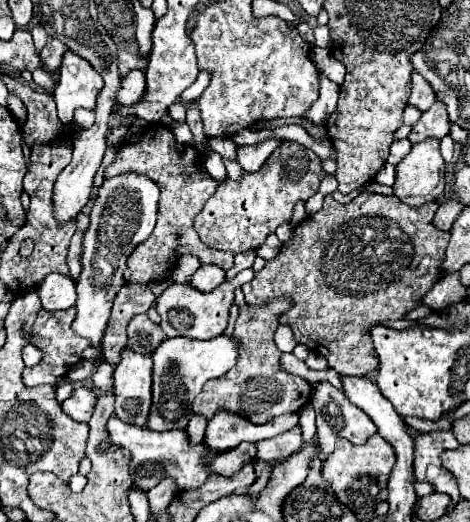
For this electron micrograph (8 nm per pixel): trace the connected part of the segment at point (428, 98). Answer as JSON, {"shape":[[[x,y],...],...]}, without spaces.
{"shape":[[[412,73],[412,93],[410,93],[410,99],[408,99],[408,105],[420,109],[420,111],[426,111],[430,109],[430,105],[434,103],[434,91],[432,87],[418,75],[418,73]]]}

